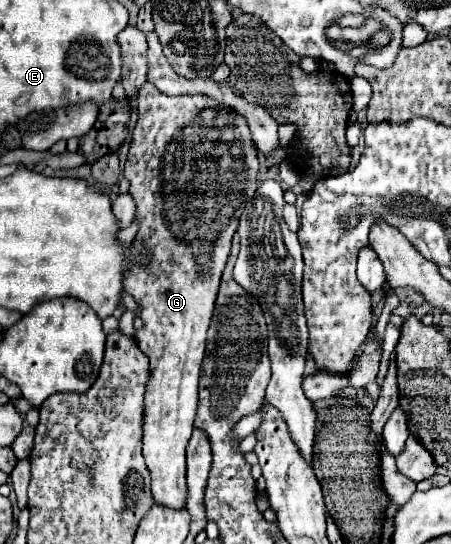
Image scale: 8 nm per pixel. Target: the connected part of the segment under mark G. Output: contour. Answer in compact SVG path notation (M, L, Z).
M150 82L140 88L138 122L132 132L124 176L130 180L130 194L138 206L136 220L140 222L140 230L134 246L146 248L152 262L150 266L132 268L124 278L124 288L142 308L140 318L144 320L144 328L136 332L134 340L150 360L142 414L142 454L152 476L154 500L164 506L174 506L174 510L186 504L186 442L194 428L206 330L240 214L244 212L244 204L248 204L258 190L258 168L258 150L248 122L234 108L204 94L168 96L156 86L150 86Z

